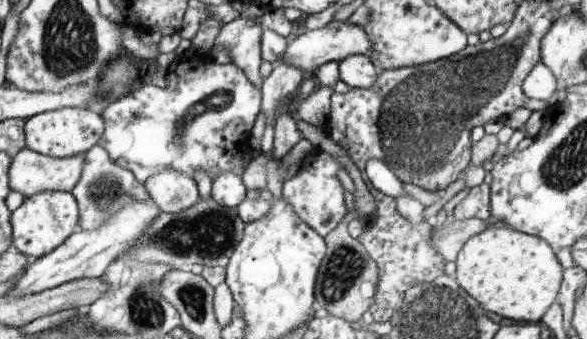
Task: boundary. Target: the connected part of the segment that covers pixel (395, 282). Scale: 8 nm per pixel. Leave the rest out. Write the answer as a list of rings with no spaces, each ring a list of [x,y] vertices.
[[[368,184],[368,189],[375,197],[377,210],[373,215],[373,224],[363,229],[358,240],[364,244],[368,254],[380,264],[380,286],[369,312],[375,322],[387,322],[393,319],[393,314],[403,304],[409,289],[423,285],[424,282],[435,281],[439,274],[444,274],[446,260],[441,260],[439,256],[433,258],[429,250],[425,256],[425,224],[411,224],[397,212],[396,199],[371,184]]]

